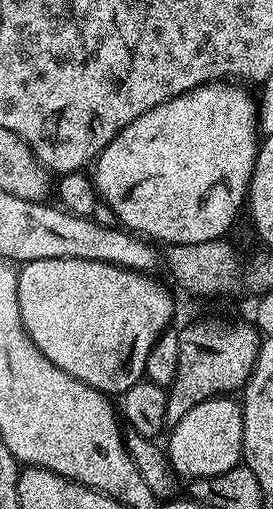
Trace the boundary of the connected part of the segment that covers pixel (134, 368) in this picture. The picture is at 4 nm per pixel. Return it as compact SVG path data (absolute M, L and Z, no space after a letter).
M51 258L50 260L30 260L20 269L17 277L17 297L19 298L19 310L21 311L21 324L27 330L27 334L35 342L35 346L48 358L59 370L63 370L68 376L73 376L83 383L97 388L106 394L120 394L126 392L131 386L135 386L144 377L147 366L147 354L151 354L151 346L161 337L161 333L170 327L169 319L173 316L173 296L161 284L153 281L152 275L143 272L132 272L129 268L121 268L118 264L107 262L95 262L94 260L64 260L63 258Z

